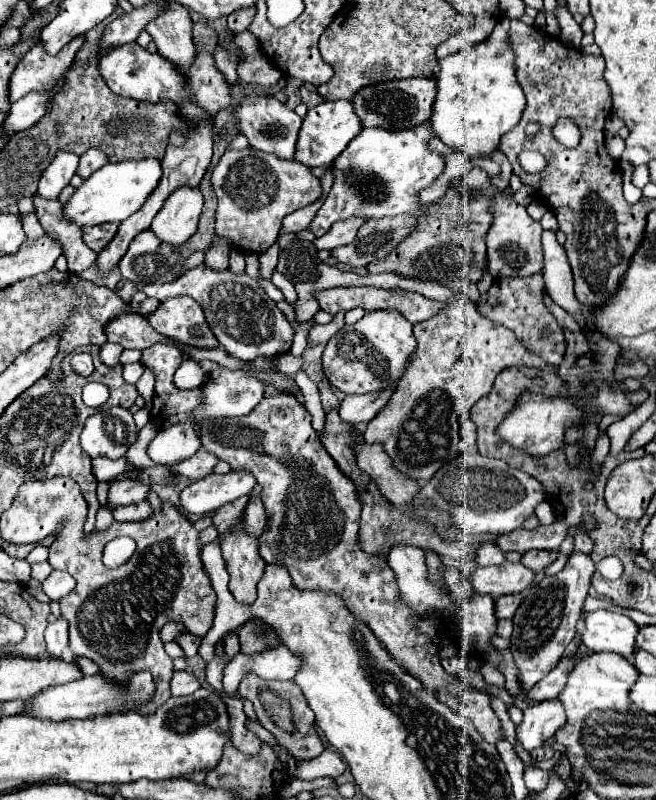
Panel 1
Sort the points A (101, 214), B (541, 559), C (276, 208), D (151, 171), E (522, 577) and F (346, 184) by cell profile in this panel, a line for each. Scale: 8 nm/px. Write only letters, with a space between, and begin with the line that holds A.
A D
B
C
E
F

